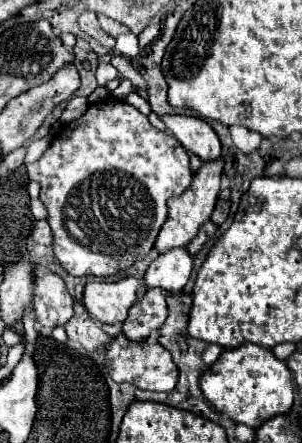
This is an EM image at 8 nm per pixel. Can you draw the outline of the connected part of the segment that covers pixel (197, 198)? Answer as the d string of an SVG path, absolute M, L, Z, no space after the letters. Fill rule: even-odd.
M219 157L219 159L213 161L213 163L201 163L199 171L193 173L193 183L189 185L189 189L187 189L185 193L181 193L179 197L169 199L169 203L167 203L169 215L167 215L167 221L165 221L165 225L161 227L159 237L157 237L157 243L155 243L155 249L157 249L159 253L165 253L165 251L175 249L175 247L185 247L185 245L197 235L199 227L201 227L205 221L209 221L211 211L213 211L213 207L215 207L215 203L217 203L223 169L225 169L223 157Z

